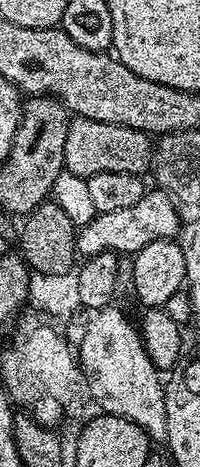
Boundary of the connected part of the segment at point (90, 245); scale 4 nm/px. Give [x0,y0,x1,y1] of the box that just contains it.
[75,189,179,257]

